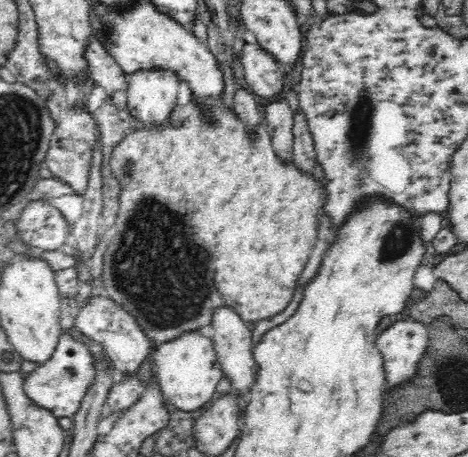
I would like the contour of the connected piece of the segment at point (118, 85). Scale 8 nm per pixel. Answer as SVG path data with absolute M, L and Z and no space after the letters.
M99 42L90 43L84 49L83 56L89 76L101 84L108 94L111 95L114 90L127 88L126 76Z

